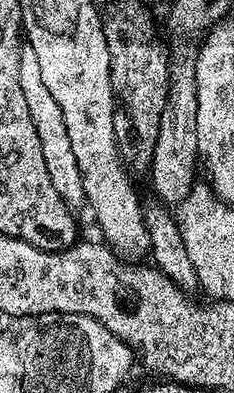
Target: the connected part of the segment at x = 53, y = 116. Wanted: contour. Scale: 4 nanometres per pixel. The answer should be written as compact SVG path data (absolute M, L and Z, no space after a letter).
M29 45L20 52L20 89L24 93L24 102L28 105L28 117L32 117L32 126L36 129L36 138L40 140L40 150L44 156L44 166L48 168L48 177L52 177L52 186L66 203L80 204L85 200L84 181L80 181L80 169L76 165L76 156L72 149L68 129L64 126L64 116L60 114L60 105L56 105L50 90L44 85L40 64L36 62L36 53Z

